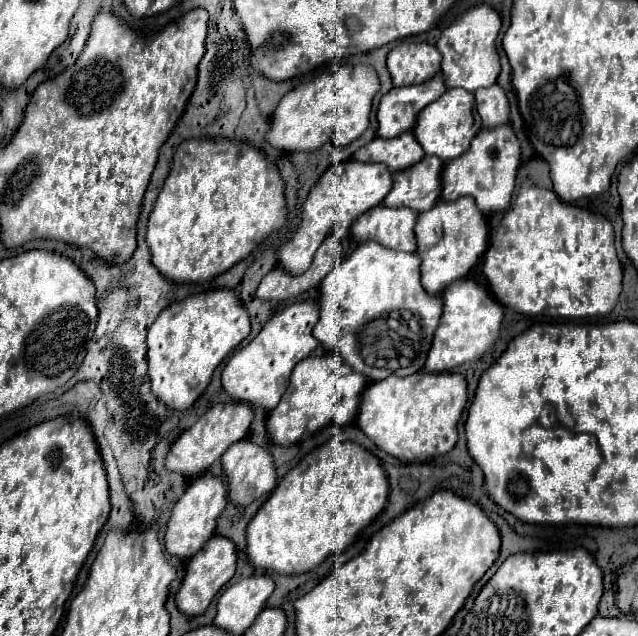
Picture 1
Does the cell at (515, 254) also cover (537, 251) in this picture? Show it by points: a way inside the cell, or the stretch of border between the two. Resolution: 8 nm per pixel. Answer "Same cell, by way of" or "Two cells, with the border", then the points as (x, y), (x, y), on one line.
Same cell, by way of (517, 263)

